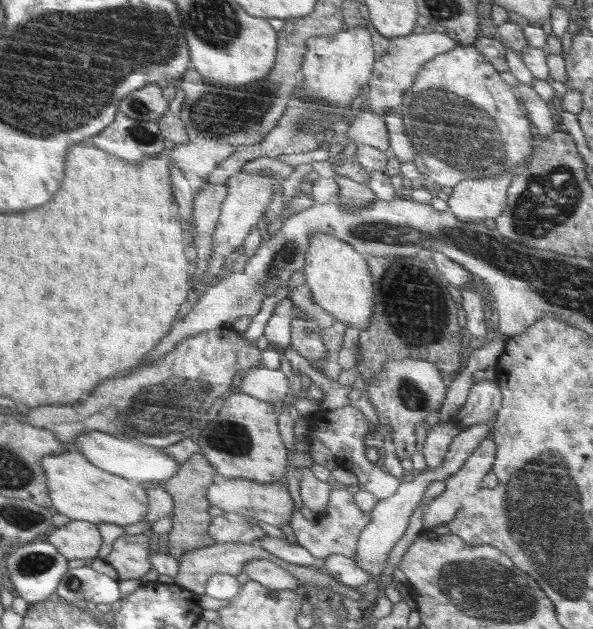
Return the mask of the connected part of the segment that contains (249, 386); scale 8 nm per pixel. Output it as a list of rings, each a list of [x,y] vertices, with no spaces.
[[[258,366],[250,373],[245,373],[236,391],[260,398],[262,401],[275,403],[284,400],[290,388],[292,388],[290,380],[282,369]]]

